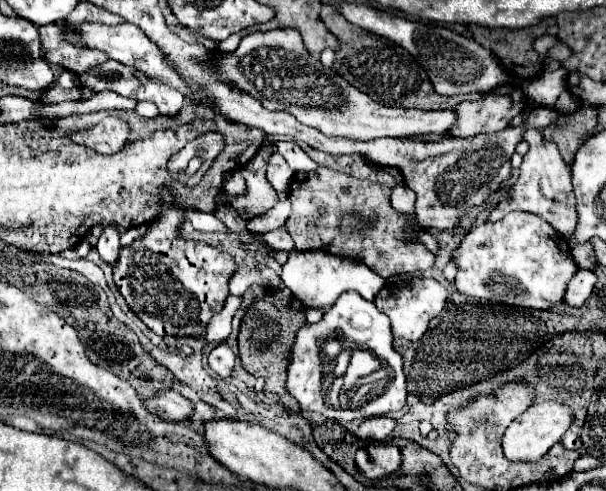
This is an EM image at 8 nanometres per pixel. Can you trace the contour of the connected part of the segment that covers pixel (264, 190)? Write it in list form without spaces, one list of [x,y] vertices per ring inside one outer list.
[[[260,150],[256,156],[242,168],[242,174],[246,178],[246,194],[230,196],[224,194],[230,206],[242,216],[242,218],[256,218],[264,212],[268,212],[276,202],[278,194],[266,180],[266,162],[270,158],[270,152]]]

